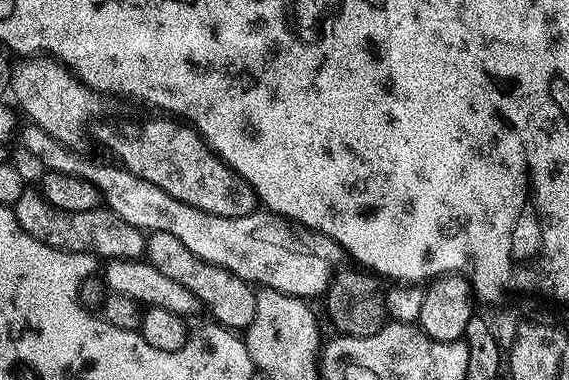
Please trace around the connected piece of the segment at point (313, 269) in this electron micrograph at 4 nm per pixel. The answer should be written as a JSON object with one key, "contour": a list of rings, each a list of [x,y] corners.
{"contour":[[[32,122],[25,123],[20,127],[17,138],[20,138],[24,148],[35,158],[37,158],[48,171],[65,172],[66,175],[77,176],[78,178],[89,180],[98,188],[102,203],[127,224],[133,225],[144,233],[161,233],[177,237],[189,252],[193,252],[199,259],[205,260],[217,267],[223,267],[229,272],[233,272],[239,279],[244,279],[251,285],[273,291],[285,292],[286,295],[293,295],[294,298],[311,300],[311,297],[324,295],[327,286],[331,282],[331,277],[336,268],[340,265],[339,260],[344,257],[343,250],[332,240],[331,237],[315,230],[307,230],[291,223],[286,218],[280,217],[268,210],[256,210],[253,213],[239,217],[213,216],[200,209],[193,208],[189,204],[184,204],[181,200],[176,200],[170,196],[169,192],[164,192],[155,184],[142,180],[139,176],[124,169],[115,162],[101,162],[95,160],[81,151],[78,147],[57,140],[51,136],[45,128],[41,128]]]}

